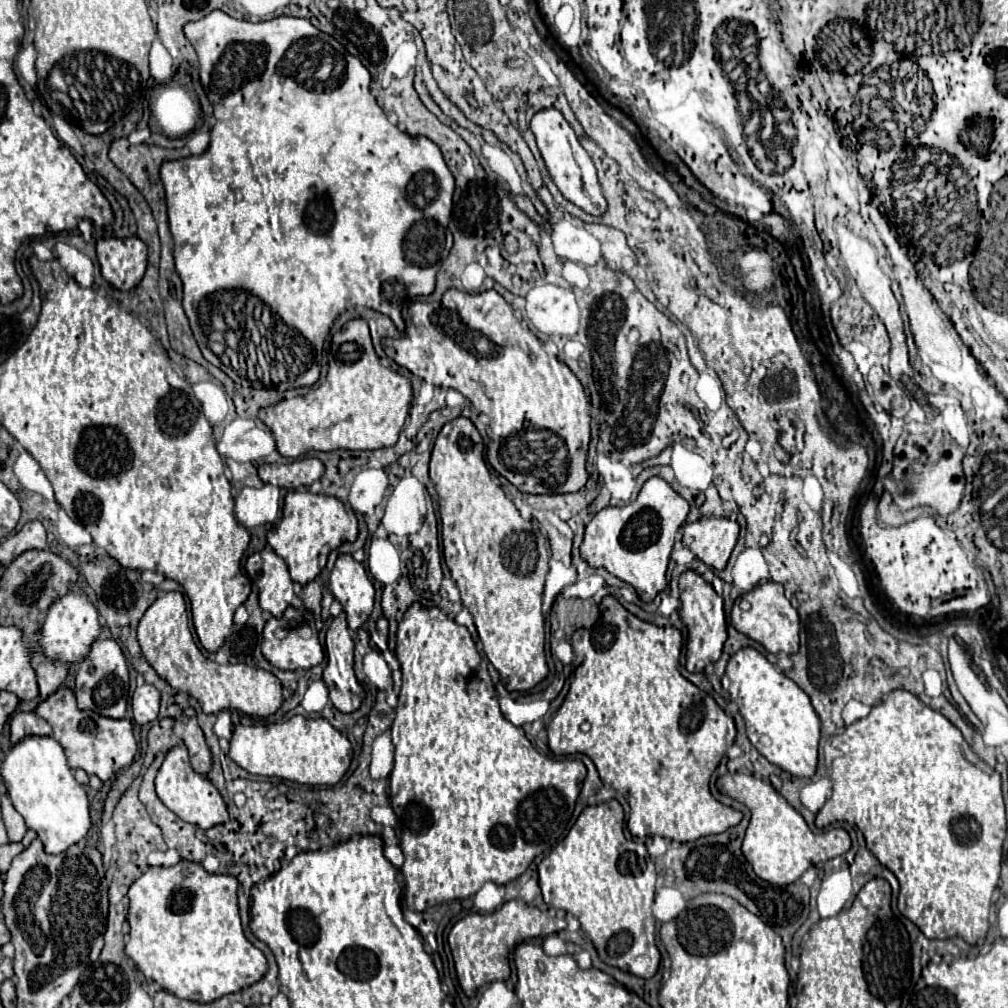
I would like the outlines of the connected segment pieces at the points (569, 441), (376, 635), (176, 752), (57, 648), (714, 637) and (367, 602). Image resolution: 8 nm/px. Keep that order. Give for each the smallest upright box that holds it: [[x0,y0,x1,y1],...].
[[388,289,591,495],[370,616,388,652],[156,745,228,829],[40,591,100,665],[680,571,728,673],[330,555,374,631]]

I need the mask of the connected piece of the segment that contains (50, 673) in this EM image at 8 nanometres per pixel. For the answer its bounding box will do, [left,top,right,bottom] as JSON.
[40,663,66,697]

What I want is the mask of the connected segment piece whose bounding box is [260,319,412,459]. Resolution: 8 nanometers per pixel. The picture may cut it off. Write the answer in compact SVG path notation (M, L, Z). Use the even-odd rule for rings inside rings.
M364 319L348 321L338 333L334 333L330 351L332 359L328 363L328 375L318 389L306 395L284 399L278 405L260 411L260 419L270 427L276 439L278 453L284 457L296 459L308 451L336 451L336 449L366 451L366 449L392 447L398 441L400 431L404 429L412 401L412 385L404 375L396 373L390 367L388 369L382 367L370 341L368 323Z

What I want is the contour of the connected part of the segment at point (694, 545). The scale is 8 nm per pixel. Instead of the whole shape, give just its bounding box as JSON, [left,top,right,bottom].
[682,517,738,571]

